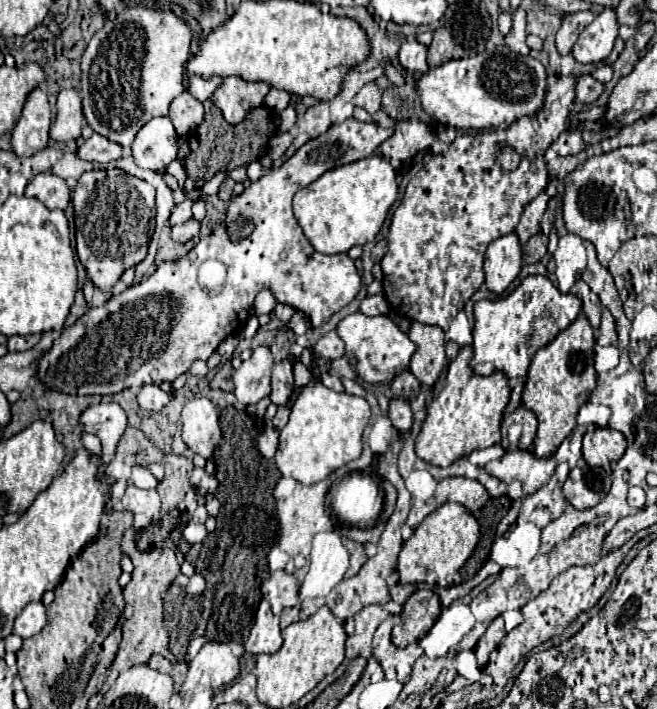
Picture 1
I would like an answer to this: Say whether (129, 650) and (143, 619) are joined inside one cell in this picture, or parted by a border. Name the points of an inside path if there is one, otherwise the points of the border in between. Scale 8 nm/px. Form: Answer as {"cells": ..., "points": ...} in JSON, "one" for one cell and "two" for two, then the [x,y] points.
{"cells":"one","points":[[137,635]]}

